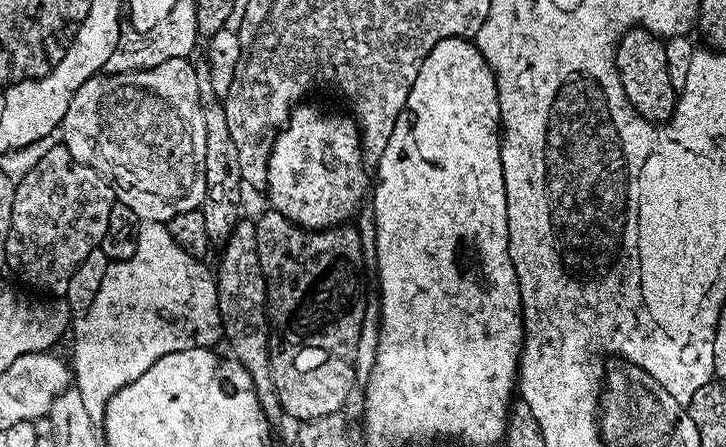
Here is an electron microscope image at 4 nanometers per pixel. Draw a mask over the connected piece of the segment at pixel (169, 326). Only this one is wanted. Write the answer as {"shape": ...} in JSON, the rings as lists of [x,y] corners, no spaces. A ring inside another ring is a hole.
{"shape":[[[164,222],[141,223],[137,230],[137,249],[134,254],[131,255],[128,261],[109,263],[106,270],[106,278],[102,278],[102,286],[98,286],[98,298],[94,298],[94,302],[83,314],[75,317],[74,323],[70,328],[70,340],[72,336],[70,368],[74,373],[74,387],[82,394],[82,403],[86,405],[86,410],[90,413],[90,422],[94,422],[98,426],[103,425],[104,411],[112,395],[118,390],[122,390],[122,386],[134,382],[134,378],[142,378],[142,374],[146,374],[146,370],[150,370],[150,366],[154,366],[154,362],[158,362],[158,358],[162,358],[166,354],[174,354],[178,350],[212,348],[216,346],[216,343],[221,343],[222,333],[220,331],[216,278],[210,271],[209,265],[208,268],[206,265],[207,263],[204,260],[195,260],[190,254],[186,254],[186,250],[182,250],[182,246],[178,246],[178,242],[174,242],[174,238],[170,238],[168,225]]]}

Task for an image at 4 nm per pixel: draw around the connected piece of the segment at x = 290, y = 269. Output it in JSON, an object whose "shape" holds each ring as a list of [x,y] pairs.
{"shape":[[[267,210],[255,221],[256,237],[258,238],[258,262],[262,266],[262,274],[268,291],[268,322],[270,335],[268,338],[268,357],[272,359],[272,377],[274,378],[274,390],[278,394],[281,413],[286,417],[293,416],[296,422],[322,418],[322,414],[334,414],[341,411],[356,384],[356,355],[360,352],[360,335],[364,332],[364,251],[360,241],[360,233],[352,226],[337,226],[334,228],[322,228],[309,230],[299,228],[285,218],[281,212]]]}

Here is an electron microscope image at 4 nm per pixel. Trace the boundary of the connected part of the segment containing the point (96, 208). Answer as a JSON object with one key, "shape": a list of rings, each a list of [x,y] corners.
{"shape":[[[63,143],[47,150],[32,170],[20,179],[14,194],[14,218],[10,222],[10,234],[6,238],[8,268],[16,271],[32,288],[41,288],[48,294],[64,294],[78,266],[103,242],[110,222],[114,203],[114,188],[105,177],[90,166],[78,162]]]}

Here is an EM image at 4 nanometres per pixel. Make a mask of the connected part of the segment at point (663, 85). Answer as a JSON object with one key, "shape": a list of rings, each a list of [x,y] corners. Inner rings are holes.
{"shape":[[[631,28],[625,36],[616,43],[616,69],[620,71],[620,81],[624,87],[626,98],[632,104],[632,109],[642,118],[653,122],[667,122],[676,109],[678,89],[670,82],[670,74],[666,70],[665,41],[655,31],[647,32],[645,28]]]}

